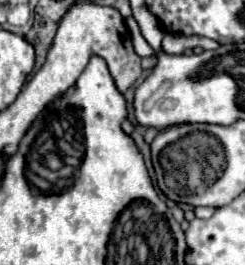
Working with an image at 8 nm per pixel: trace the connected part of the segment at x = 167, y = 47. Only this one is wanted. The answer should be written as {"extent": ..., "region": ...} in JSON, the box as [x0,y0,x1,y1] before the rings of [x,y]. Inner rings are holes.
{"extent":[163,34,217,54],"region":[[[165,34],[163,50],[169,54],[181,54],[187,48],[201,47],[204,50],[217,50],[217,41],[201,36],[181,36],[181,34]]]}

